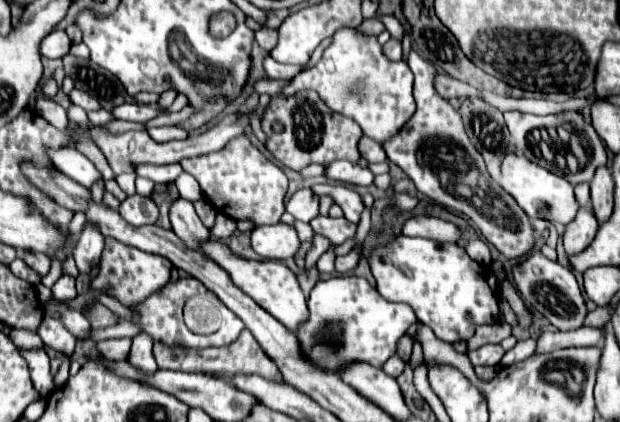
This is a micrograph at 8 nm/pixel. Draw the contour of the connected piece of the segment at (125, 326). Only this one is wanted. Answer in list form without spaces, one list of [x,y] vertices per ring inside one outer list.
[[[120,317],[120,322],[117,325],[113,325],[105,329],[91,328],[91,331],[89,331],[89,339],[93,340],[95,343],[101,339],[108,338],[129,337],[132,339],[140,333],[140,325],[134,323],[134,321],[125,321],[125,319],[121,319]]]

